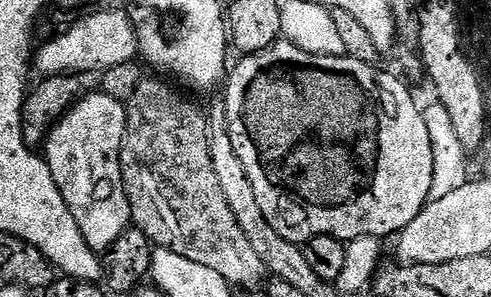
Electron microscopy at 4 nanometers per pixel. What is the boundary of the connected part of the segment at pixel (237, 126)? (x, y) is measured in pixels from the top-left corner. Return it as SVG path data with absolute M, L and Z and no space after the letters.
M284 38L277 41L267 50L256 52L254 56L242 55L241 61L237 65L232 65L231 71L227 76L227 83L224 85L225 97L223 103L225 106L225 122L229 126L229 133L233 139L235 146L235 154L239 154L239 162L243 162L247 178L251 178L251 186L255 186L255 198L259 201L259 207L263 209L263 214L267 218L267 222L271 222L271 226L275 226L275 230L279 230L279 234L283 234L283 238L287 238L292 244L304 245L305 241L315 238L316 236L333 236L337 240L346 242L357 239L360 236L376 236L378 238L386 238L392 234L400 234L404 228L425 208L433 196L433 187L435 183L434 156L431 144L431 136L427 132L427 125L422 116L422 109L413 101L413 96L409 93L409 88L401 80L396 80L393 76L388 76L385 72L376 72L378 69L371 64L359 62L353 56L348 54L343 56L320 56L319 54L307 54L307 50L299 50L299 46L292 44L290 40Z

